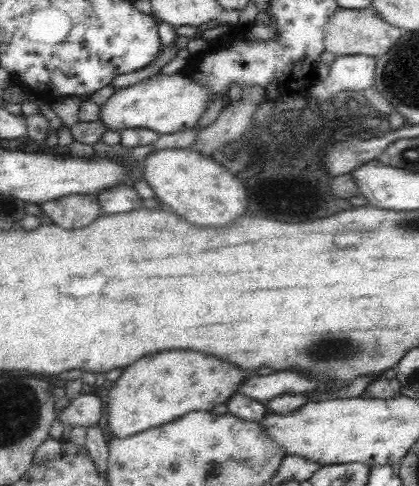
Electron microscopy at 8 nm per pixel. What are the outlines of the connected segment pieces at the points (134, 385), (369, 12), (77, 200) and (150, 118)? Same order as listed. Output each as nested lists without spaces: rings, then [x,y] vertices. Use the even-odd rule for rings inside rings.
[[[170,350],[146,356],[128,366],[108,392],[102,422],[104,430],[111,437],[125,439],[172,422],[188,412],[213,411],[216,405],[225,404],[232,394],[237,393],[244,376],[248,376],[248,372],[198,352]]]
[[[372,5],[358,10],[339,8],[326,25],[325,50],[332,52],[336,57],[366,55],[378,59],[396,44],[403,33],[403,29],[388,24],[378,15]]]
[[[76,194],[62,196],[61,198],[48,200],[38,204],[41,215],[46,215],[54,225],[70,230],[70,228],[84,228],[100,214],[100,205],[96,196],[92,194]]]
[[[174,73],[172,75],[158,75],[149,77],[138,84],[119,89],[106,102],[100,105],[99,124],[103,125],[105,131],[118,131],[132,129],[149,129],[158,132],[158,135],[174,134],[175,132],[186,131],[192,129],[198,122],[202,113],[207,108],[211,109],[210,97],[208,97],[208,89],[198,85],[198,83],[182,75],[182,73]]]

